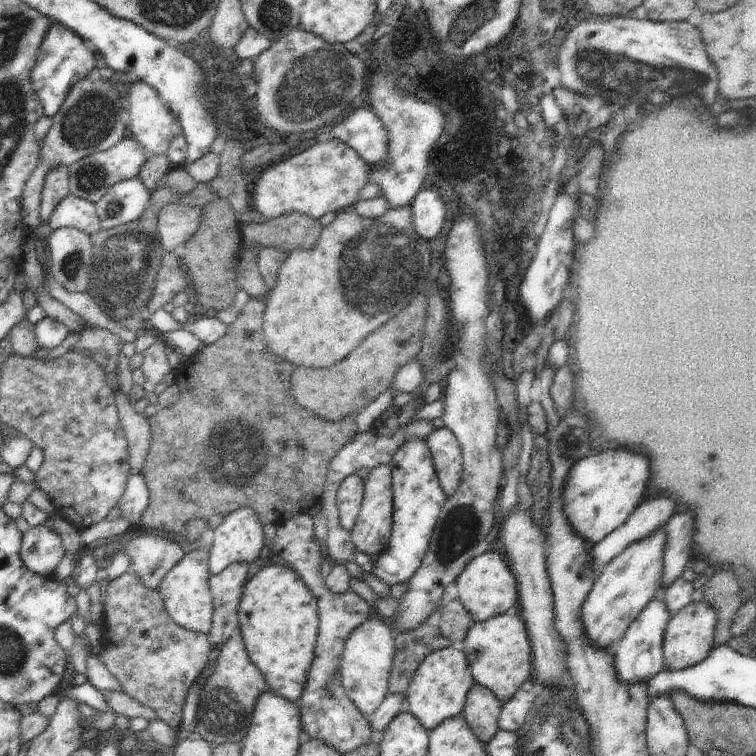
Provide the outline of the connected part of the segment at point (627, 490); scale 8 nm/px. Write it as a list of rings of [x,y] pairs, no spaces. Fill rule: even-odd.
[[[620,449],[607,450],[590,458],[583,458],[568,470],[568,480],[562,492],[562,510],[570,522],[570,528],[593,546],[606,538],[644,500],[649,484],[649,462],[644,455],[622,452]]]

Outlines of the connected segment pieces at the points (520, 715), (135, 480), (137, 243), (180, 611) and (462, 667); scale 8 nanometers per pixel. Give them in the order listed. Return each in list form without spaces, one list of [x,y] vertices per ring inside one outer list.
[[[531,679],[518,690],[513,698],[506,701],[497,721],[497,729],[518,733],[527,720],[526,716],[533,713],[537,689],[538,685]]]
[[[142,472],[132,473],[125,485],[118,507],[123,518],[129,519],[130,523],[138,524],[146,511],[149,502],[149,491]]]
[[[198,183],[198,186],[186,195],[178,195],[161,185],[152,192],[145,212],[136,221],[92,234],[93,262],[89,275],[90,285],[86,292],[92,296],[94,303],[114,322],[120,322],[122,312],[134,309],[141,313],[140,317],[144,315],[146,326],[147,305],[153,296],[161,261],[166,254],[159,248],[157,231],[157,218],[161,209],[169,203],[206,207],[216,199],[219,199],[218,194],[210,190],[208,183]]]
[[[199,548],[187,549],[184,558],[172,567],[162,580],[160,588],[161,598],[165,603],[165,610],[179,626],[190,631],[209,635],[213,618],[213,599],[210,592],[208,580],[209,574],[209,550]]]
[[[445,647],[424,658],[406,691],[406,709],[428,730],[462,713],[470,688],[475,684],[468,660],[461,647]]]

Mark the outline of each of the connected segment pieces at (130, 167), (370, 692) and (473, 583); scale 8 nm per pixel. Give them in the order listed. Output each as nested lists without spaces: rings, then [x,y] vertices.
[[[124,137],[121,142],[109,147],[108,150],[90,154],[70,165],[69,192],[96,204],[116,182],[137,177],[146,163],[146,154],[145,149],[136,140]]]
[[[372,618],[358,626],[344,642],[341,684],[348,699],[364,716],[370,717],[388,695],[389,677],[395,656],[395,636],[385,623]]]
[[[486,551],[484,554],[473,558],[455,580],[456,588],[458,588],[458,599],[475,623],[505,614],[518,601],[516,578],[514,578],[509,564],[504,559],[496,551]]]

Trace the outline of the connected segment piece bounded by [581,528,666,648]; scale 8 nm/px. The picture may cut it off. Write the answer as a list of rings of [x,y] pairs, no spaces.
[[[658,528],[652,536],[630,544],[620,556],[606,564],[602,574],[594,581],[581,609],[581,622],[593,645],[612,648],[624,637],[626,630],[641,611],[655,598],[662,582],[664,548],[666,530]]]

